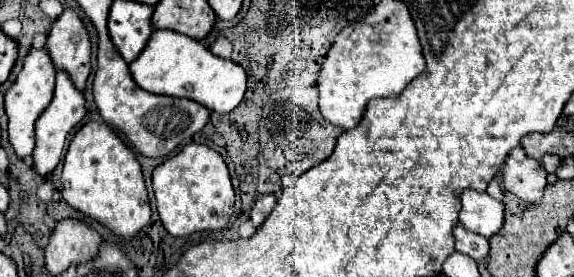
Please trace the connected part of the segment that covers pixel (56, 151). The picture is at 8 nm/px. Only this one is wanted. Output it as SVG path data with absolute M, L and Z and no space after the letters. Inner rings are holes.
M58 72L56 80L58 82L56 82L54 98L52 98L50 106L42 112L42 116L36 120L36 148L34 148L32 158L34 158L34 170L40 176L48 176L58 166L58 162L62 158L62 152L64 152L64 144L66 144L68 132L86 116L82 92L74 88L74 84L66 76L66 72Z

